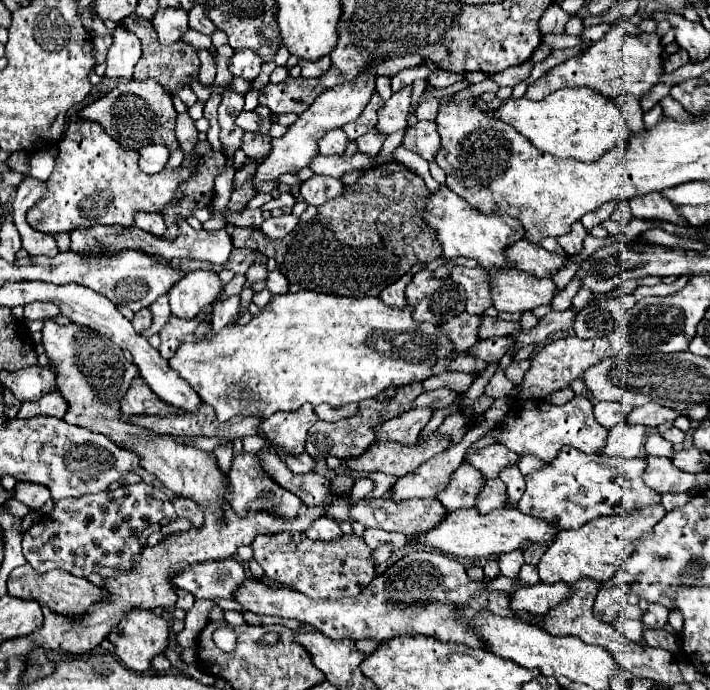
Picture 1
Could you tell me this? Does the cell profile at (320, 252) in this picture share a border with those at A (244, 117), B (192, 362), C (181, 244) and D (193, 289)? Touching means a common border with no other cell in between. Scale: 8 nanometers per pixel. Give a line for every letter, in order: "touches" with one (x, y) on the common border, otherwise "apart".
A: apart
B: touches (339, 295)
C: touches (231, 238)
D: apart

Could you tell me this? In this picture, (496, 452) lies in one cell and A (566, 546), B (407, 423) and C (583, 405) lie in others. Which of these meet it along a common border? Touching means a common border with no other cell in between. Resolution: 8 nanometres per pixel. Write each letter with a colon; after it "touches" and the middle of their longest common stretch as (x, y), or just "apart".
A: apart
B: apart
C: touches (507, 448)

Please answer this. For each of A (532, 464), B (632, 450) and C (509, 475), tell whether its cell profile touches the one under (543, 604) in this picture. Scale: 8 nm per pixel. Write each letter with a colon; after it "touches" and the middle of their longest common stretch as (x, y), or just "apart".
A: apart
B: apart
C: apart

